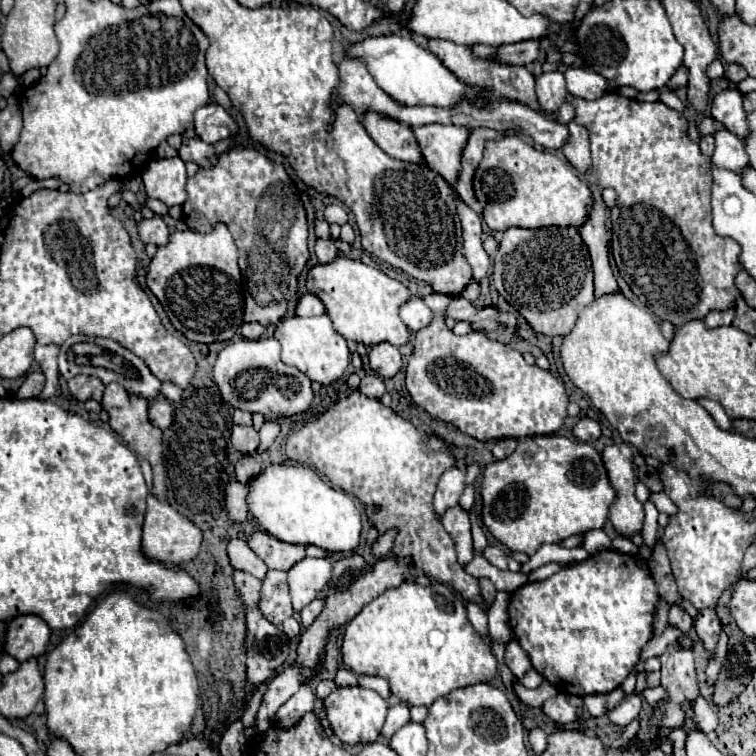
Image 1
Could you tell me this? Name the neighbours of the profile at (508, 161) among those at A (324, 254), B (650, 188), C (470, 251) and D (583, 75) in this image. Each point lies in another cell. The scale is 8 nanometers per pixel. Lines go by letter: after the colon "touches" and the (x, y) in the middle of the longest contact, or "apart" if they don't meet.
A: apart
B: touches (587, 182)
C: touches (482, 221)
D: apart

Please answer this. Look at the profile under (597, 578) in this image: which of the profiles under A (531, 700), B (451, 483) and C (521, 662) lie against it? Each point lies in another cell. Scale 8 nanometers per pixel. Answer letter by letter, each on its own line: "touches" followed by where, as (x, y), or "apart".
A: touches (552, 685)
B: apart
C: touches (524, 650)

